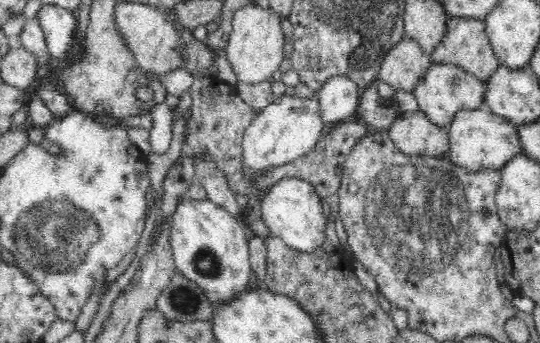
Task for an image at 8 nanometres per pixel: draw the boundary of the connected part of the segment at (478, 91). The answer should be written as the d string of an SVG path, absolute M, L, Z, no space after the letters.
M432 63L428 71L416 83L412 92L419 103L420 110L428 116L432 123L448 127L459 111L485 108L486 90L486 80L478 79L465 69L452 64Z

